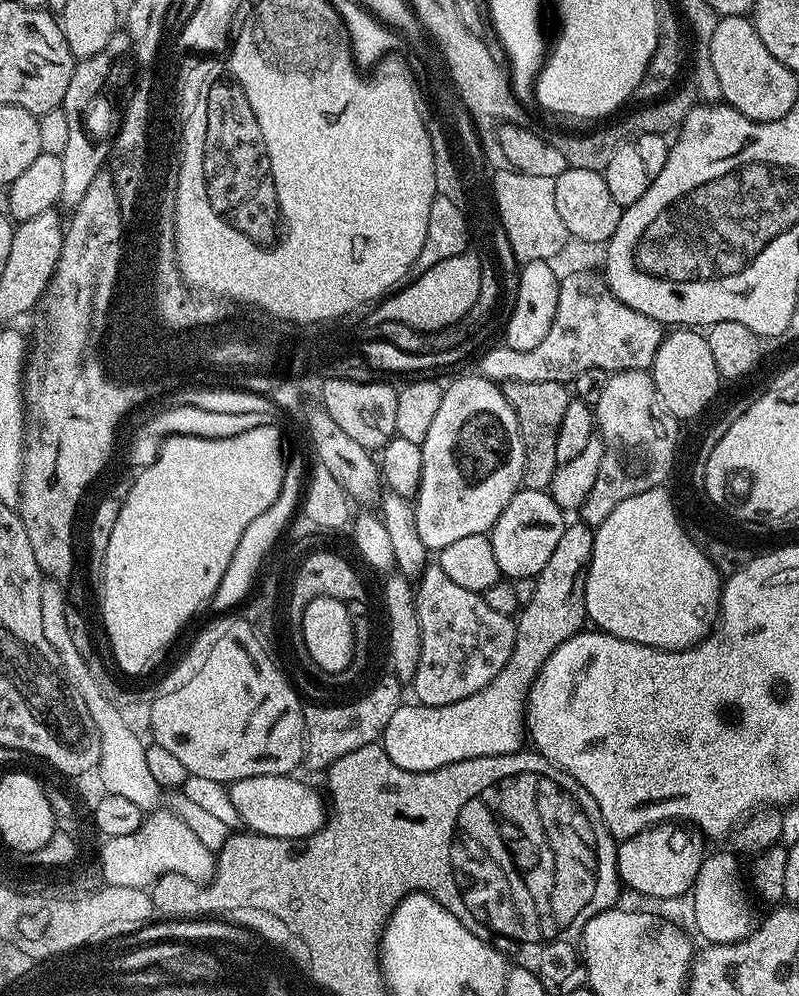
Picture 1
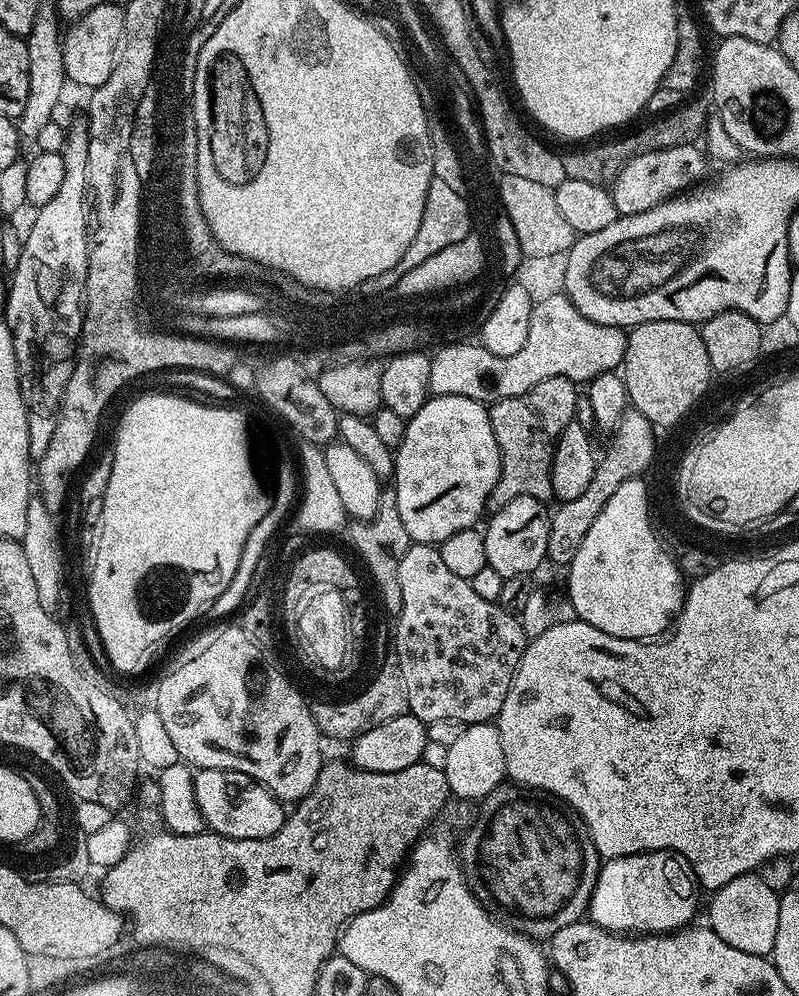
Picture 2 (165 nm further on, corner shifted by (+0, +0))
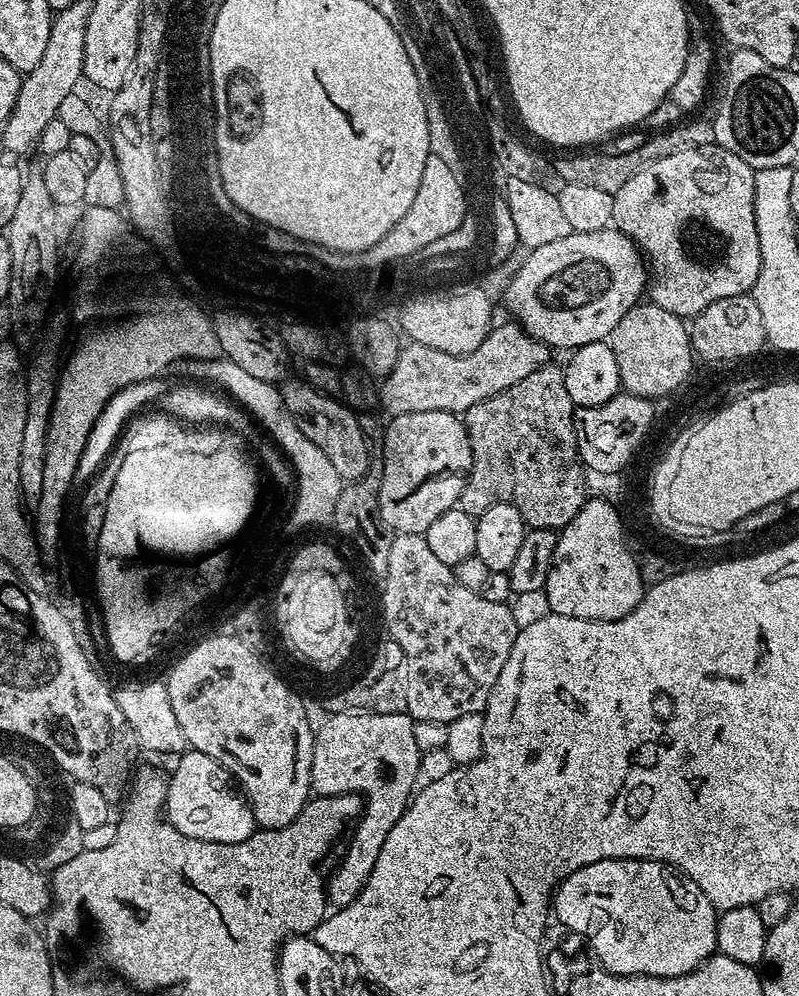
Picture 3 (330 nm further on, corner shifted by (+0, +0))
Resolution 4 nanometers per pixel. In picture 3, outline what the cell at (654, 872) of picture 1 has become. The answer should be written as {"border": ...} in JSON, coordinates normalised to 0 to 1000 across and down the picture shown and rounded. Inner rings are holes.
{"border":[[[767,861],[750,863],[718,873],[708,883],[701,885],[693,897],[693,920],[695,923],[696,920],[701,923],[697,925],[705,931],[718,934],[726,940],[730,940],[737,953],[743,957],[745,963],[750,964],[770,980],[857,980],[860,976],[869,975],[897,955],[896,928],[899,913],[889,906],[889,902],[884,902],[884,898],[879,898],[879,894],[865,880],[859,880],[845,870],[832,867],[830,862],[826,861]]]}

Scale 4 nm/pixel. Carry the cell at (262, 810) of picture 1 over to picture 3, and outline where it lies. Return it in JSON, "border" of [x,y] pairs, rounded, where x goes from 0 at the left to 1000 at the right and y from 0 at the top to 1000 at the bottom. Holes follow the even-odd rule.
{"border":[[[244,753],[232,754],[224,770],[210,779],[208,822],[228,837],[258,845],[303,845],[322,834],[320,818],[309,798],[285,784],[287,772]]]}

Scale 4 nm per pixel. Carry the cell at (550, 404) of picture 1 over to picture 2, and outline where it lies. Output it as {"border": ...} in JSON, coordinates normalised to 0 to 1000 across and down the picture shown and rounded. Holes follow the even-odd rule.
{"border":[[[707,378],[698,380],[683,380],[683,384],[673,384],[658,392],[658,396],[648,396],[643,400],[628,400],[620,403],[611,410],[613,428],[618,432],[618,440],[623,444],[626,453],[626,475],[618,492],[611,498],[610,513],[621,514],[633,504],[643,504],[643,500],[662,498],[686,504],[692,501],[691,497],[691,457],[693,448],[698,444],[698,436],[708,432],[711,426],[721,420],[721,400],[723,397],[722,387]]]}

